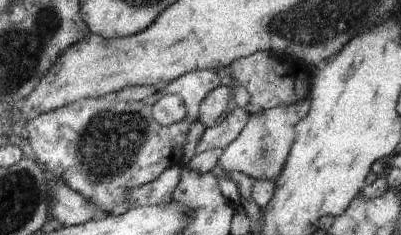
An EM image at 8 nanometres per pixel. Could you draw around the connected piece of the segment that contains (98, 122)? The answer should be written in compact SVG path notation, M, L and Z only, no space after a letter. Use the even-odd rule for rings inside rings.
M195 70L177 78L171 84L165 85L153 96L140 100L139 102L113 102L98 99L85 99L73 104L52 110L47 114L41 114L39 118L27 122L29 131L29 144L38 162L45 165L57 178L63 181L73 192L81 194L87 202L91 202L97 210L105 215L121 215L127 211L125 198L127 190L141 188L157 180L167 168L180 164L183 158L182 146L185 146L189 126L198 120L200 104L209 91L220 85L219 77L214 70ZM165 95L179 95L183 100L187 116L181 122L173 123L171 126L161 126L152 115L152 106Z

